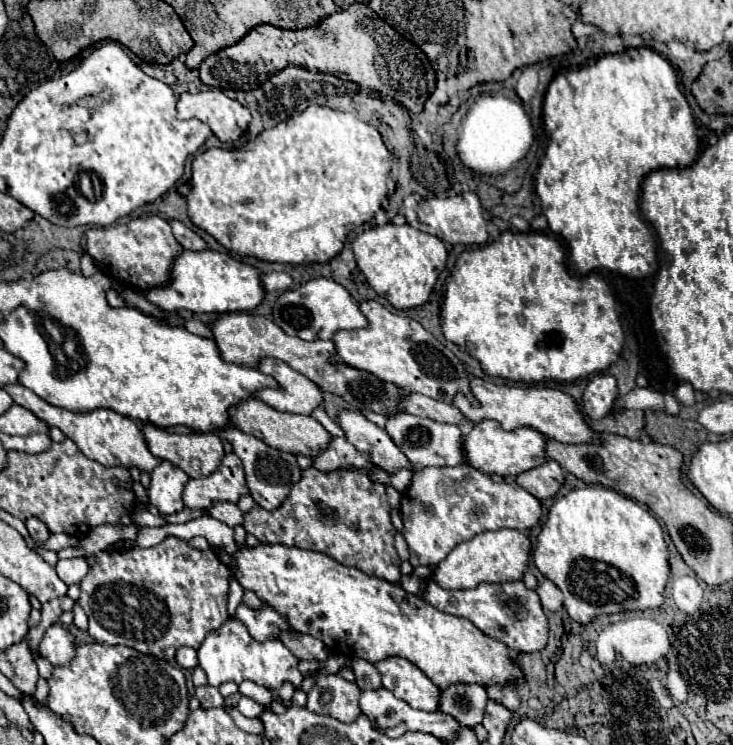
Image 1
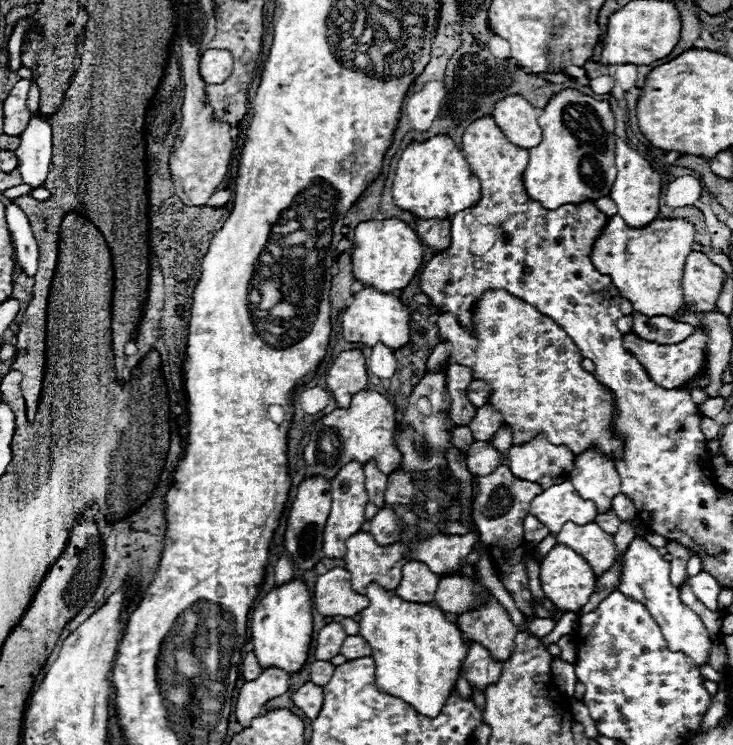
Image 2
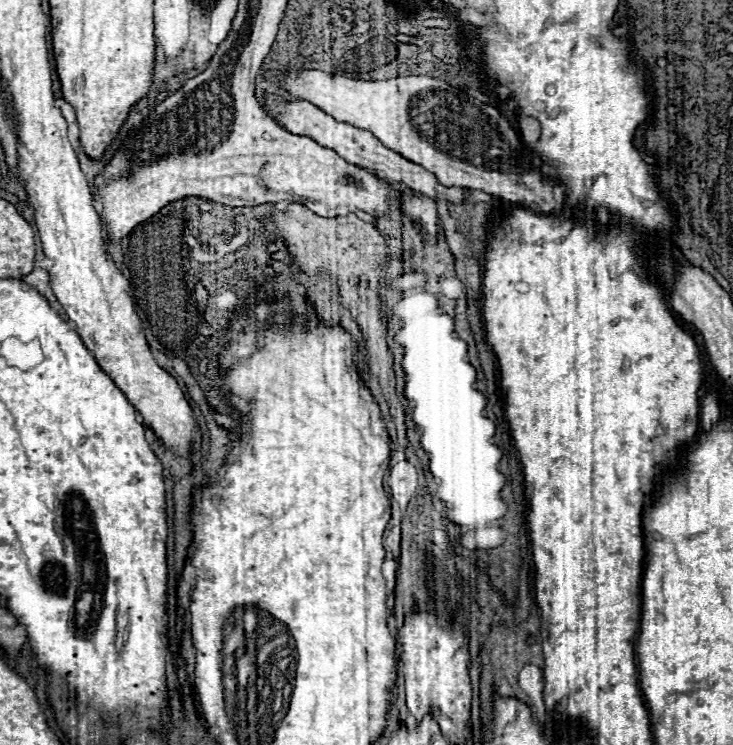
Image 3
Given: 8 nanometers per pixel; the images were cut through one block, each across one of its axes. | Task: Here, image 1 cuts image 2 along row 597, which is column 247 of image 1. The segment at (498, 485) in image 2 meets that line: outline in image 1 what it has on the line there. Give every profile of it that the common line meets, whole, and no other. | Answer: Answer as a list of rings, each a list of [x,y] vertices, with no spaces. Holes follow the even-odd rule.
[[[306,468],[302,480],[292,486],[292,494],[280,508],[268,512],[254,506],[244,514],[242,526],[262,544],[284,544],[322,552],[344,566],[354,566],[368,576],[398,584],[400,558],[394,548],[396,530],[390,522],[386,488],[360,472],[334,470],[326,474]]]

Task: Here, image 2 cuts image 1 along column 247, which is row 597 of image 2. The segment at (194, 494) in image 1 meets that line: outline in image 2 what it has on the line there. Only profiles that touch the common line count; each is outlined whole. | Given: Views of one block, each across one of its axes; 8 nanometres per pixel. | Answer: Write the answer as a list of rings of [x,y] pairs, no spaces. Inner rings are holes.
[[[490,592],[486,594],[484,606],[460,614],[458,622],[466,640],[480,642],[500,662],[510,658],[518,630],[510,614]]]

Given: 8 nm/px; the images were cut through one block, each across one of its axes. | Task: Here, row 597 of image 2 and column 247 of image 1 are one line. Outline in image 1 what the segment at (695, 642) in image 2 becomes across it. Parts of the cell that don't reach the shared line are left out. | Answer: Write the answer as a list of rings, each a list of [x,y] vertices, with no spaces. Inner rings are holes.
[[[228,618],[222,628],[218,628],[218,632],[210,632],[206,636],[206,640],[198,648],[198,660],[208,674],[208,684],[216,688],[228,680],[236,684],[240,684],[242,680],[252,680],[270,690],[278,690],[286,680],[290,680],[296,688],[302,684],[302,674],[296,668],[298,660],[280,640],[264,640],[262,644],[258,644],[258,640],[254,640],[246,632],[246,624],[234,618]]]

